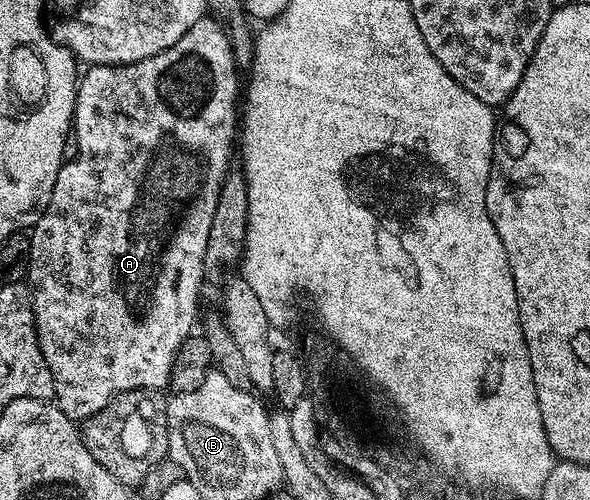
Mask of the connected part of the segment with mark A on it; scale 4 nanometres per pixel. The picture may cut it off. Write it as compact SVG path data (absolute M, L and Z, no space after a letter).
M203 18L180 38L168 50L160 50L160 54L152 54L152 58L144 58L140 62L131 64L92 64L81 73L78 82L78 93L76 94L76 106L74 107L74 126L72 129L72 148L78 153L67 159L63 163L60 174L56 174L56 186L52 186L52 198L48 202L45 212L39 216L38 221L32 225L32 231L29 233L30 238L30 267L28 269L28 287L30 289L30 298L34 301L34 329L38 335L38 345L44 354L44 362L54 379L54 395L58 409L62 411L69 420L75 422L84 422L92 414L96 414L109 402L114 396L119 396L122 392L134 392L138 388L149 388L151 390L162 390L169 385L170 371L173 368L174 357L181 350L182 345L189 339L195 331L194 319L198 316L198 291L204 285L204 254L208 246L208 230L212 230L212 214L216 214L216 202L220 198L220 190L227 172L231 171L230 155L236 152L236 129L240 124L240 84L238 88L238 72L240 66L234 61L234 51L230 45L230 33L217 19Z

